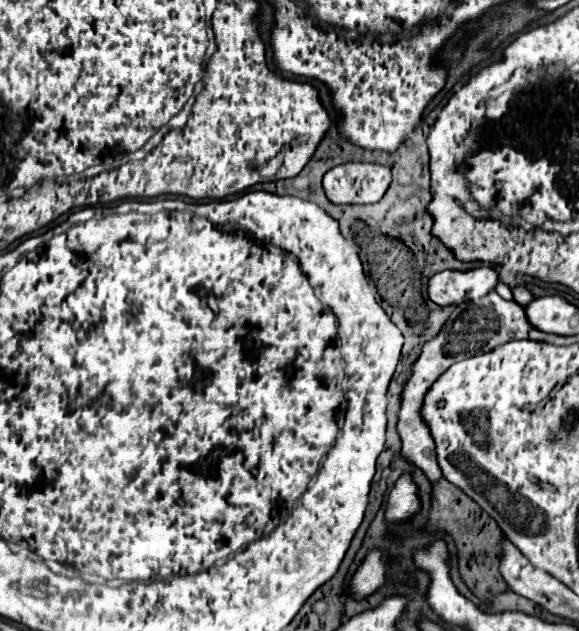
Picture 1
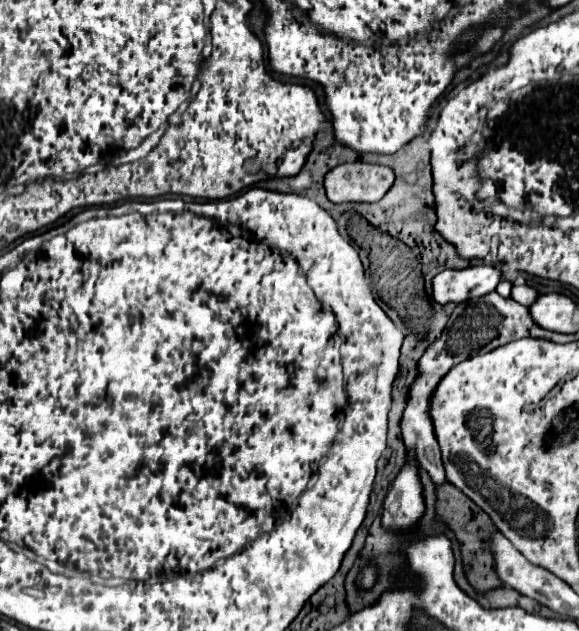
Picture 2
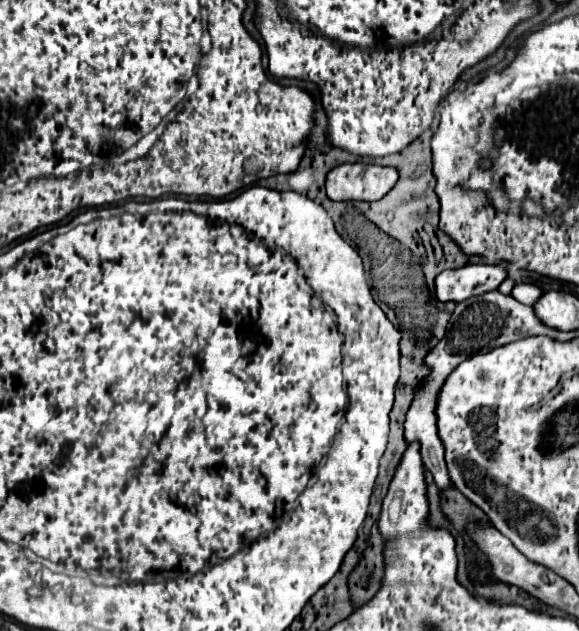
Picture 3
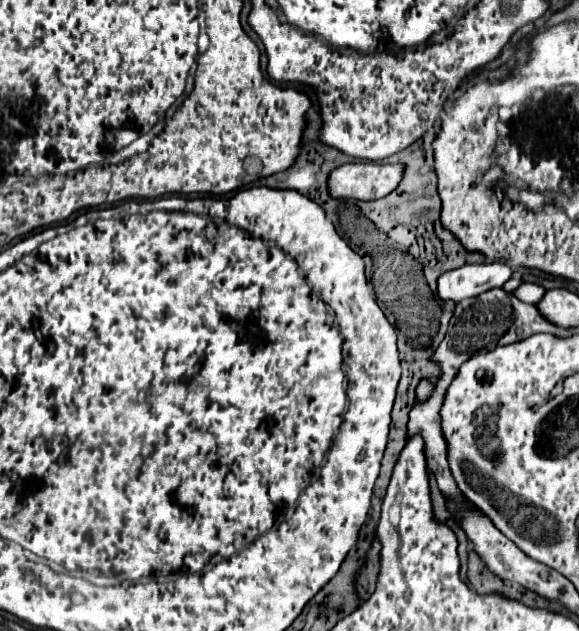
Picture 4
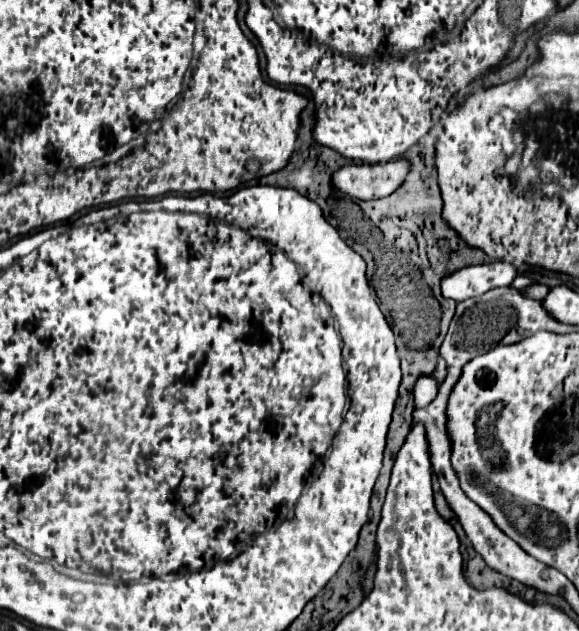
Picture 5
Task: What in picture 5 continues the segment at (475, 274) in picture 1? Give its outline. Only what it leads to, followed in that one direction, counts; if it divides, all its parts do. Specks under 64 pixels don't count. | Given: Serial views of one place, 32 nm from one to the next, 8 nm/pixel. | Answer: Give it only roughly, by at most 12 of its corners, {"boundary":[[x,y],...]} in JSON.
{"boundary":[[508,262],[468,266],[442,280],[442,296],[462,302],[510,286]]}

